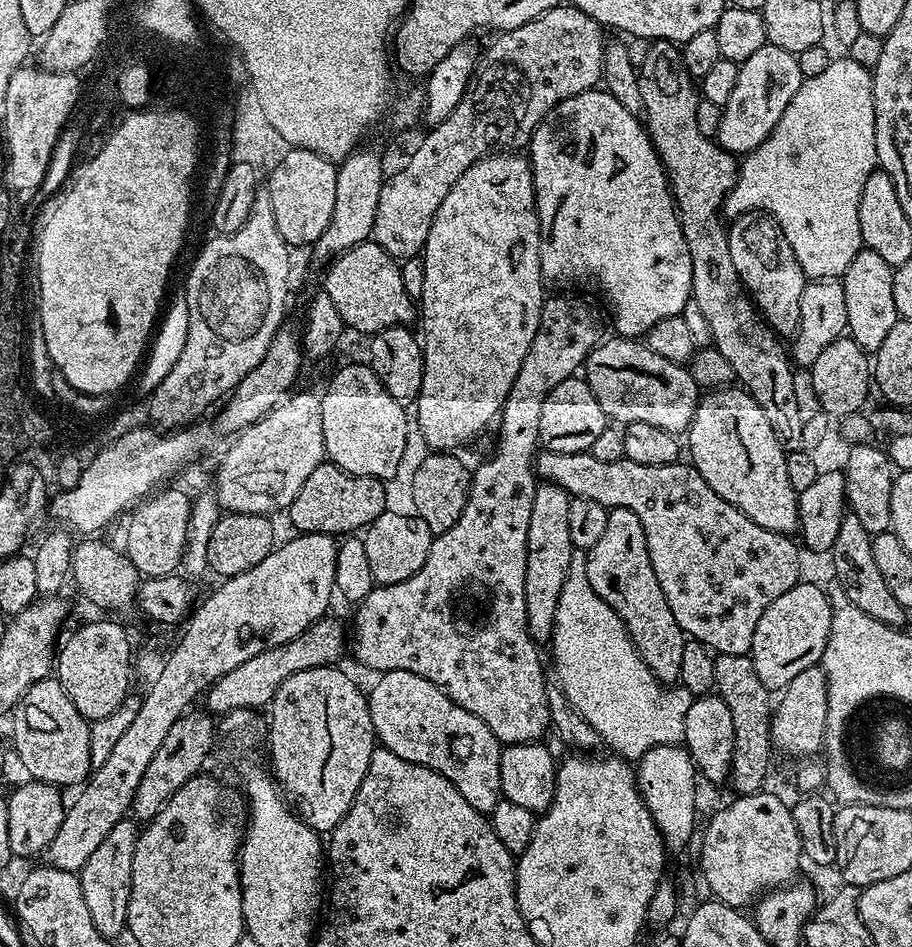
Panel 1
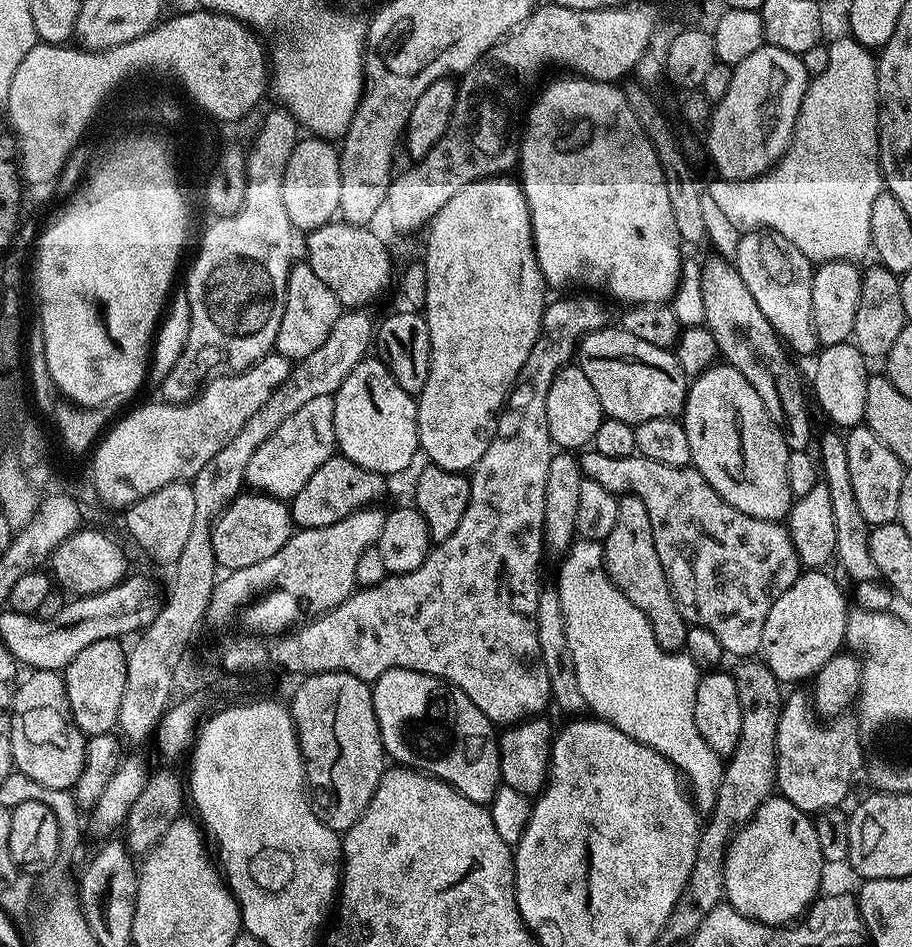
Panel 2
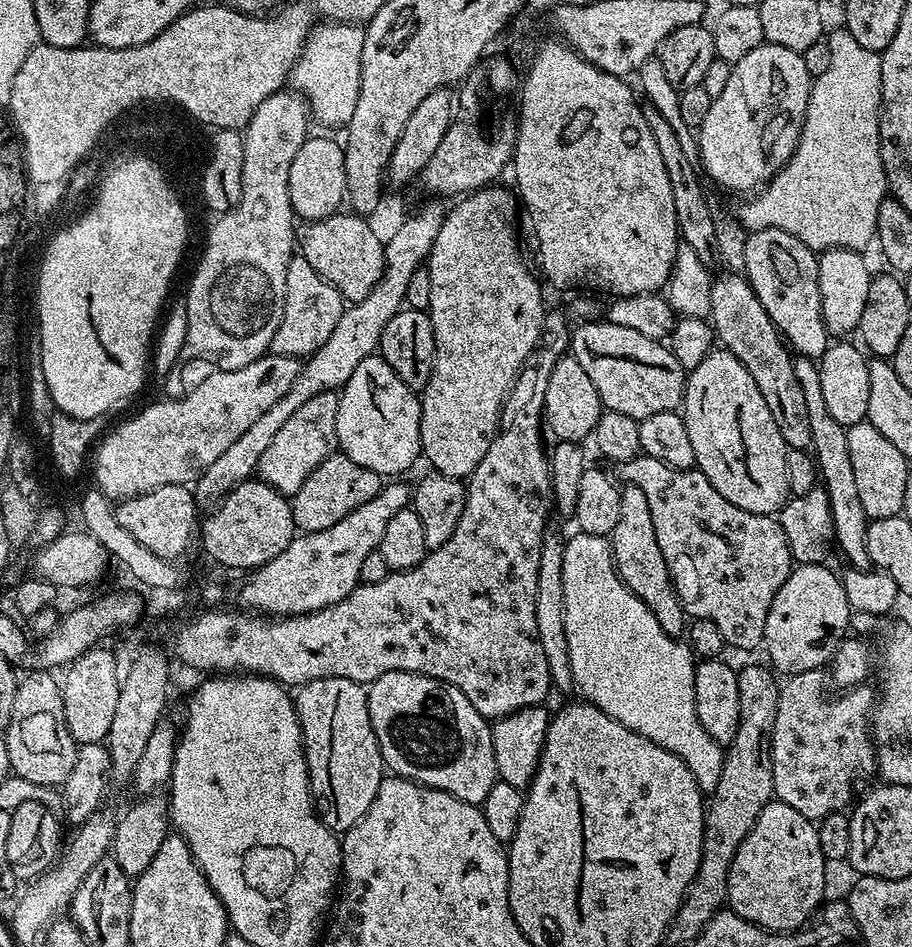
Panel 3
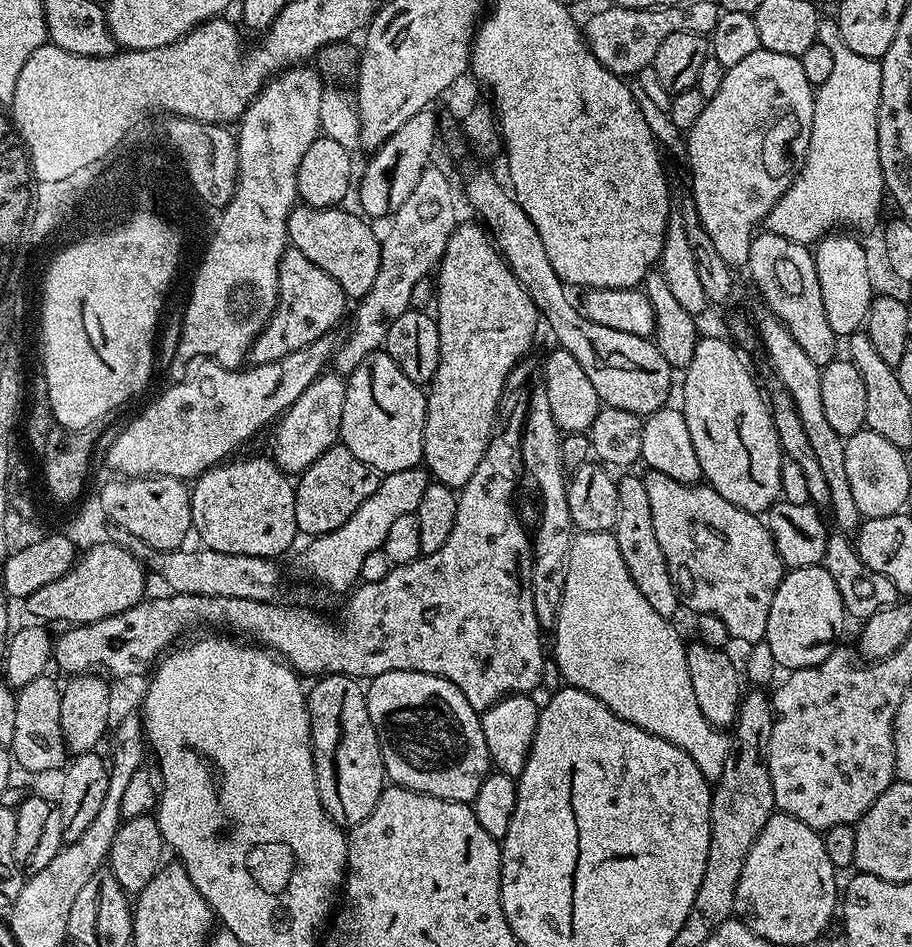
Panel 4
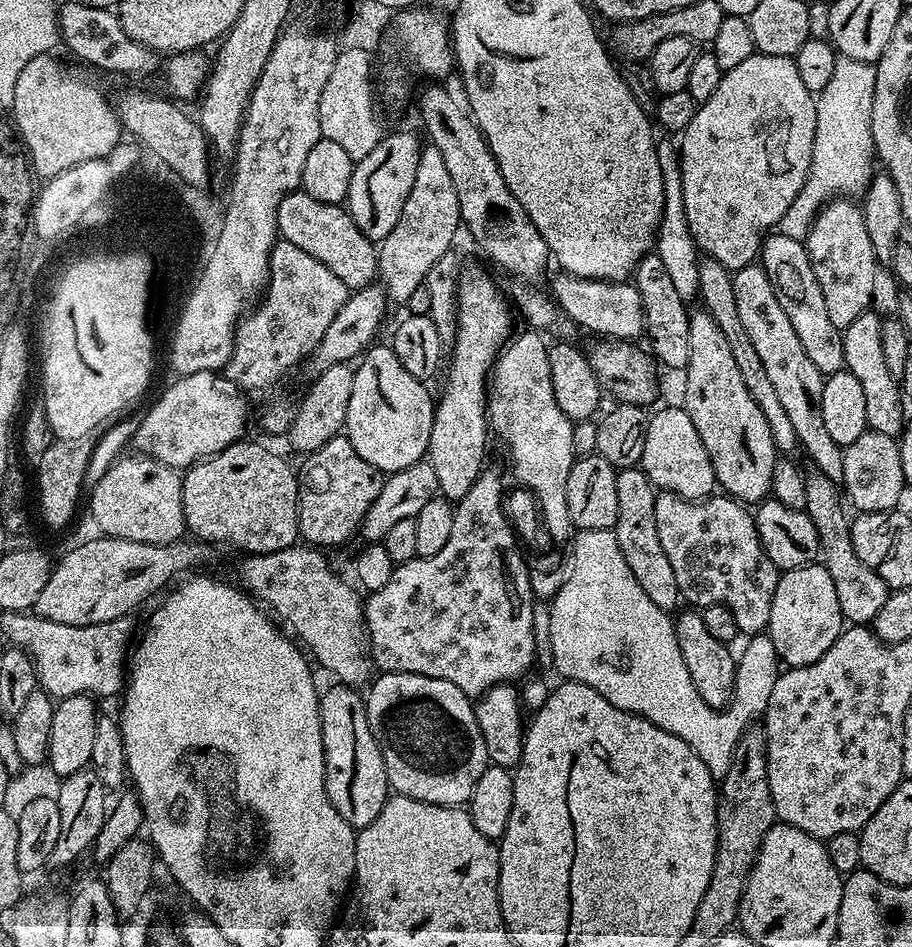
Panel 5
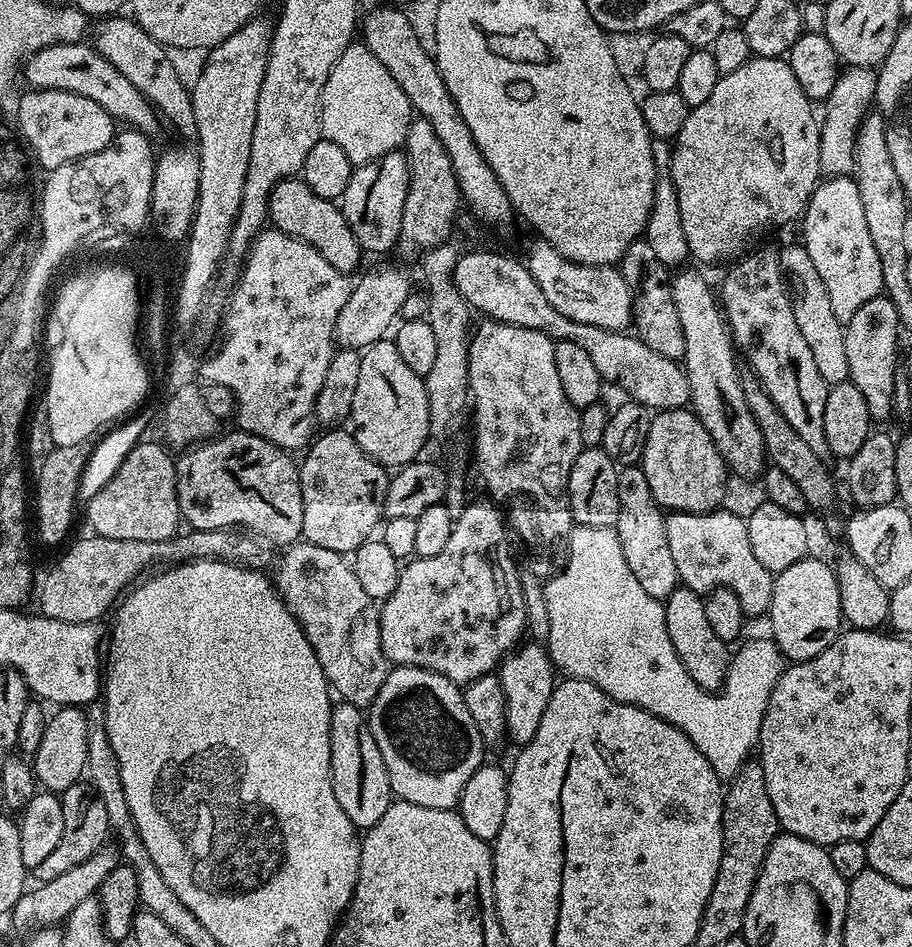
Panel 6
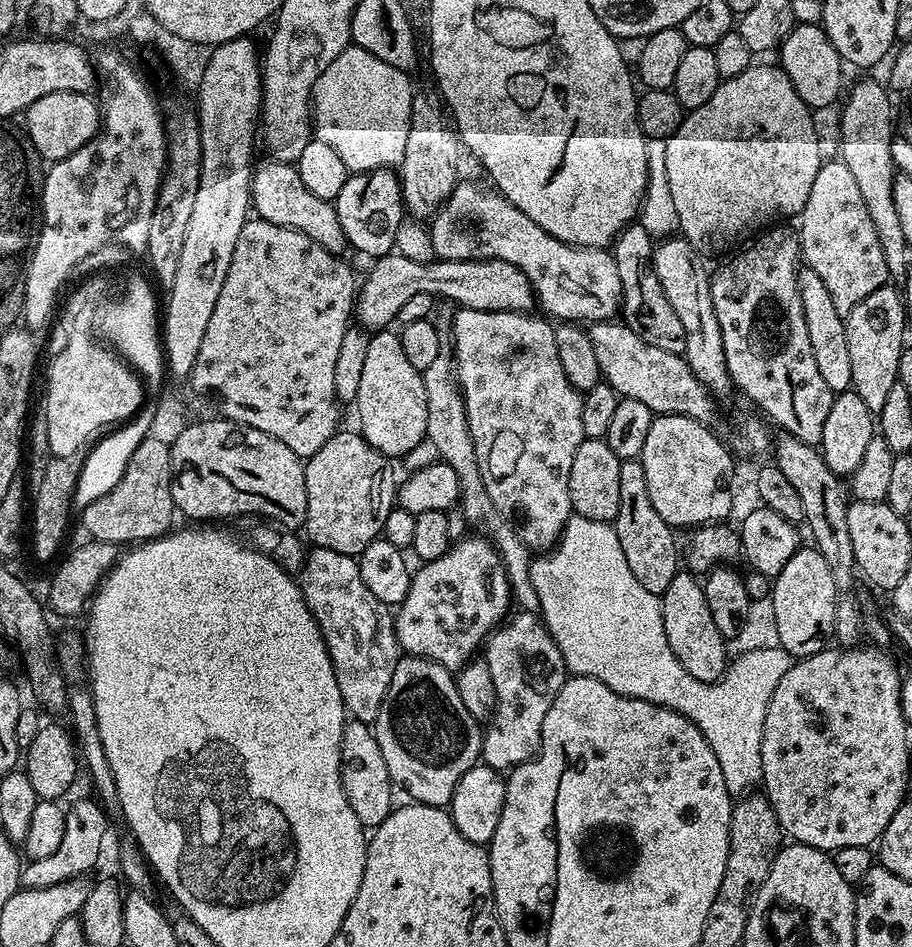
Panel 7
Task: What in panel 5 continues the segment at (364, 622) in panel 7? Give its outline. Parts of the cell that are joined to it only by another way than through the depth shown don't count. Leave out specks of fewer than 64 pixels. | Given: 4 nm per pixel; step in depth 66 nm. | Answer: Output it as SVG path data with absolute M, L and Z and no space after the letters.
M300 547L241 555L235 583L249 597L260 599L261 605L269 604L296 631L295 639L309 648L311 659L336 676L332 678L349 686L367 685L373 679L374 665L361 593L328 565L327 555L319 547Z

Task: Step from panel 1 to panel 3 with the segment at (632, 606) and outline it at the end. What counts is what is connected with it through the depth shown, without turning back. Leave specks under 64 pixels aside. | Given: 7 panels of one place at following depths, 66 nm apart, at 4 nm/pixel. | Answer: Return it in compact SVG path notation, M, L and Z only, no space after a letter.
M624 484L620 488L618 526L614 526L610 543L616 572L625 586L647 606L650 614L654 614L654 618L658 618L658 626L662 626L662 630L668 636L683 637L686 632L684 606L674 590L666 558L662 558L658 538L654 535L654 518L650 518L650 502L646 502L646 494L642 494L638 486Z

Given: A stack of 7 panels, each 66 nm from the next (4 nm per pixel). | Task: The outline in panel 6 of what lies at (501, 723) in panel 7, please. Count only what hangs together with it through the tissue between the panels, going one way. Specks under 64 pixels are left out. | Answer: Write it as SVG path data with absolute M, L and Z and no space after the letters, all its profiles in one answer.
M524 642L519 645L515 650L508 653L500 662L500 667L498 669L498 675L500 681L502 682L502 690L506 694L506 722L508 723L508 734L507 739L509 741L513 740L516 743L516 746L523 746L529 744L530 741L534 738L534 734L538 730L538 722L542 722L542 710L546 710L546 702L550 702L550 694L555 690L558 683L558 672L554 667L551 658L548 656L548 649L543 643L540 642Z

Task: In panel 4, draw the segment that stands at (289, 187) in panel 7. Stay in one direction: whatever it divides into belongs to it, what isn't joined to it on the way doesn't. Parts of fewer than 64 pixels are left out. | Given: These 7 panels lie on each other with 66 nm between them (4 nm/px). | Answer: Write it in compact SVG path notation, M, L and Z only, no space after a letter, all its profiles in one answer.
M305 203L293 207L288 215L288 242L291 247L302 250L302 254L306 254L314 266L326 270L326 274L330 274L330 278L342 286L345 297L359 298L366 295L370 286L374 286L380 261L381 237L372 233L368 225L371 223L363 215L355 211L347 212L346 209L344 206L312 208Z

